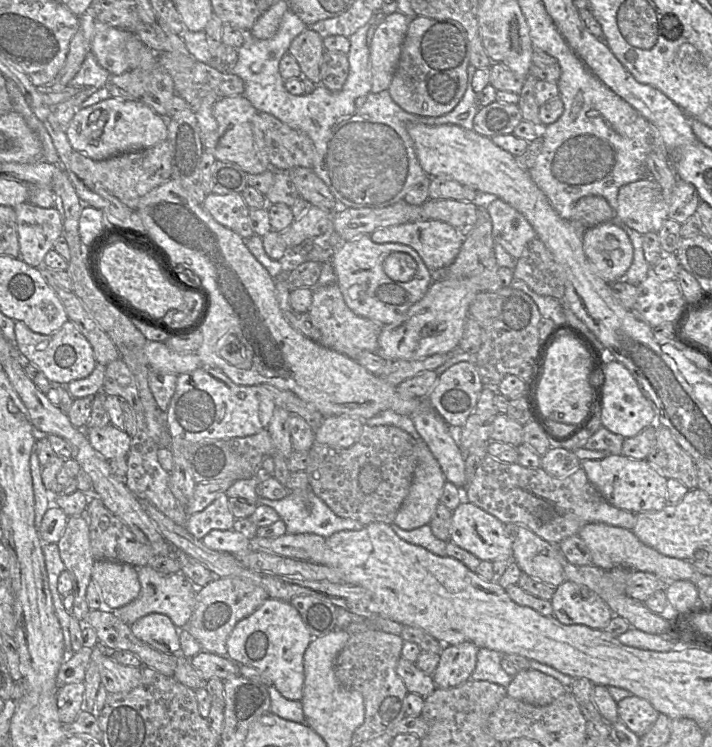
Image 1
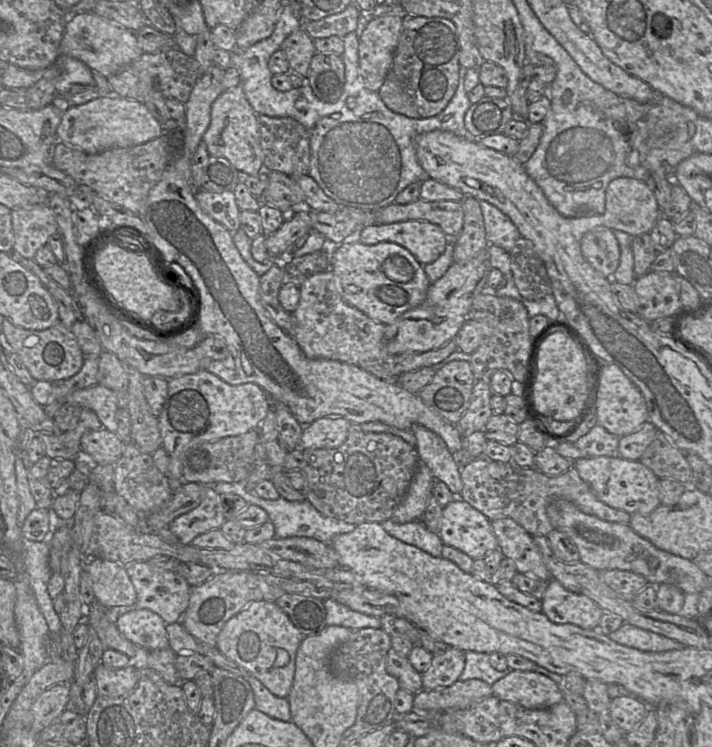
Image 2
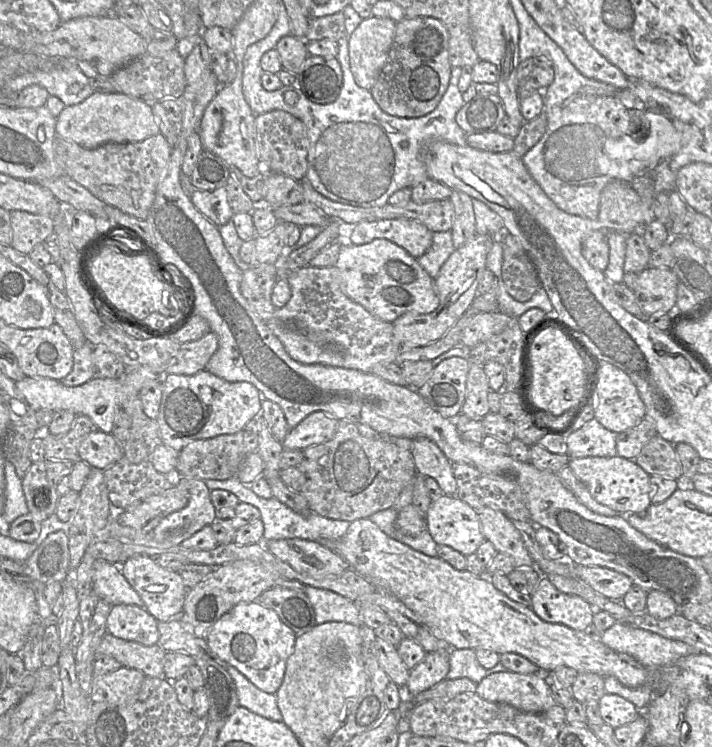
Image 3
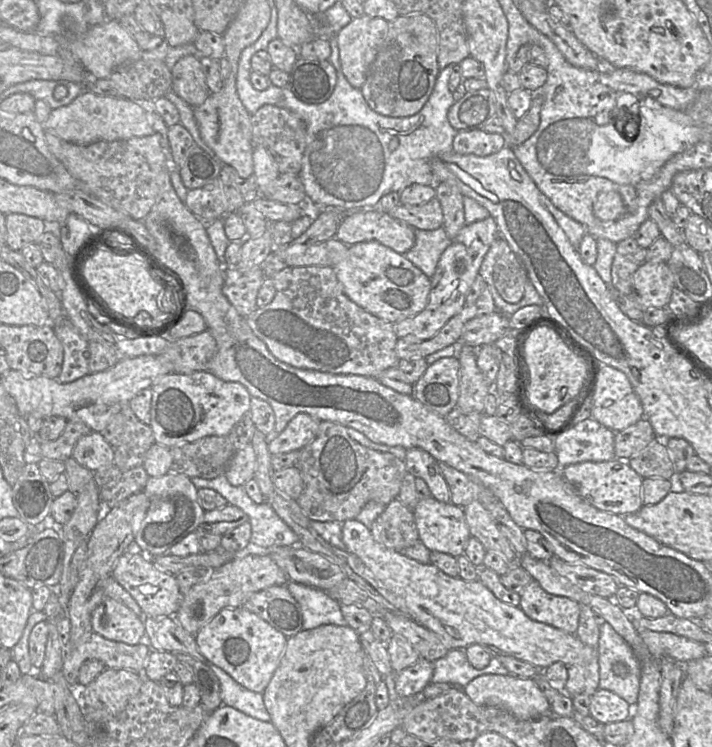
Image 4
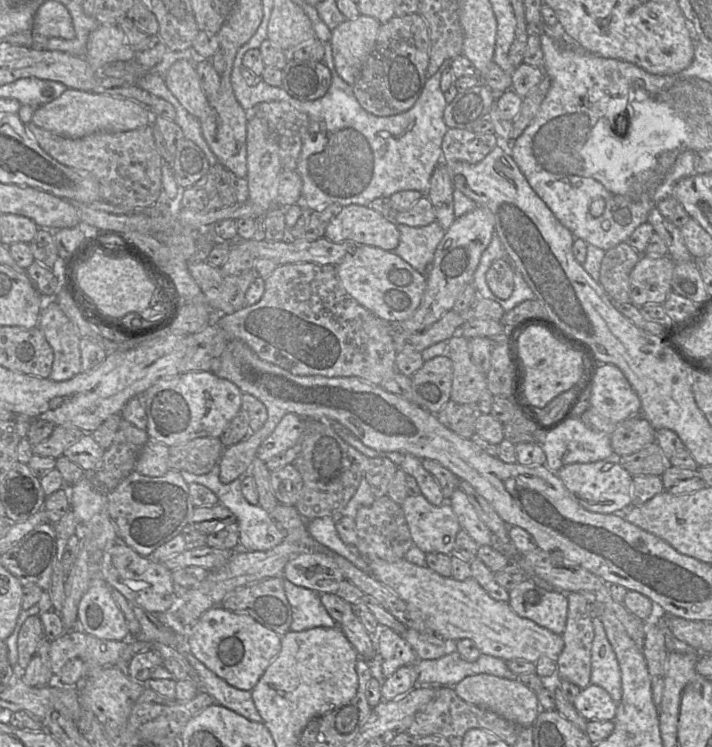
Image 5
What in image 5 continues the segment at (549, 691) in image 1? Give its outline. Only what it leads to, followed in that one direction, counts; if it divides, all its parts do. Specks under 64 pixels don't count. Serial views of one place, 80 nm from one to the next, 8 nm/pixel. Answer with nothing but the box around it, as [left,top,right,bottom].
[453,674,541,726]

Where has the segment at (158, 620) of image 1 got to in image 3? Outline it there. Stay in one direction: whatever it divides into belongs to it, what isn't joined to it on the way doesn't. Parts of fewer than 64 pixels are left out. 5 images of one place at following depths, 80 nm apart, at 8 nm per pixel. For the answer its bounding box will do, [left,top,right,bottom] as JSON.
[106,605,159,646]

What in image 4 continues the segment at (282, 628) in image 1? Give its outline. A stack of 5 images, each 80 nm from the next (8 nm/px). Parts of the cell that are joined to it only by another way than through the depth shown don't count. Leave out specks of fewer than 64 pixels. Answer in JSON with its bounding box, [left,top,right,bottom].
[195,606,288,693]

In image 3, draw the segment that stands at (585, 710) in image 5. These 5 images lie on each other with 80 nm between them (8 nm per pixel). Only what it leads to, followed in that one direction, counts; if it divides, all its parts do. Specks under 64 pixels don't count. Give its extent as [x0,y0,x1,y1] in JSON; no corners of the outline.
[598,693,641,729]

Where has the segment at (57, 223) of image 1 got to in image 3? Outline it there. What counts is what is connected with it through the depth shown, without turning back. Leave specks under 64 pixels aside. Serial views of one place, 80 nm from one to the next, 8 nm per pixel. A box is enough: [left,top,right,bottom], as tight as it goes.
[10,210,55,255]

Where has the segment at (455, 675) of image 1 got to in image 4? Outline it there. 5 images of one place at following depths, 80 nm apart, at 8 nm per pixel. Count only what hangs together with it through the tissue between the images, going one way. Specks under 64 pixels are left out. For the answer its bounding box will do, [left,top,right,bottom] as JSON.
[395,658,433,698]

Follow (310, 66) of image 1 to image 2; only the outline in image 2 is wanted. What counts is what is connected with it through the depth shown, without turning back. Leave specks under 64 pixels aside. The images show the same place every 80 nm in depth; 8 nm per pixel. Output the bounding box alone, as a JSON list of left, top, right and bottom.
[280,29,317,77]

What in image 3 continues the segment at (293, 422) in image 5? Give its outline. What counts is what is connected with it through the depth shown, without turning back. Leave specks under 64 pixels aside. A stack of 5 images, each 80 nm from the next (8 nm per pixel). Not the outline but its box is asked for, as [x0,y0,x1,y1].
[281,412,339,451]

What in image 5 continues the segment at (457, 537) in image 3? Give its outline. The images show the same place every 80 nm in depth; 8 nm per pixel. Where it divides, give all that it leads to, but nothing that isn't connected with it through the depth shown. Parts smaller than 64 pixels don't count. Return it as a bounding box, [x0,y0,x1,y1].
[400,494,461,555]

